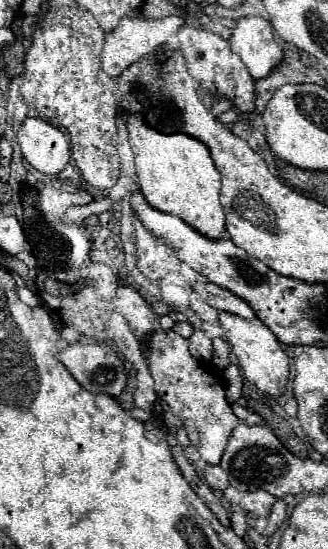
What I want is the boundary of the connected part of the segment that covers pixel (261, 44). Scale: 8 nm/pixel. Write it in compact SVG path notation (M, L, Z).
M245 16L237 20L229 46L241 56L253 80L263 78L283 56L279 44L273 40L273 28L263 16Z

